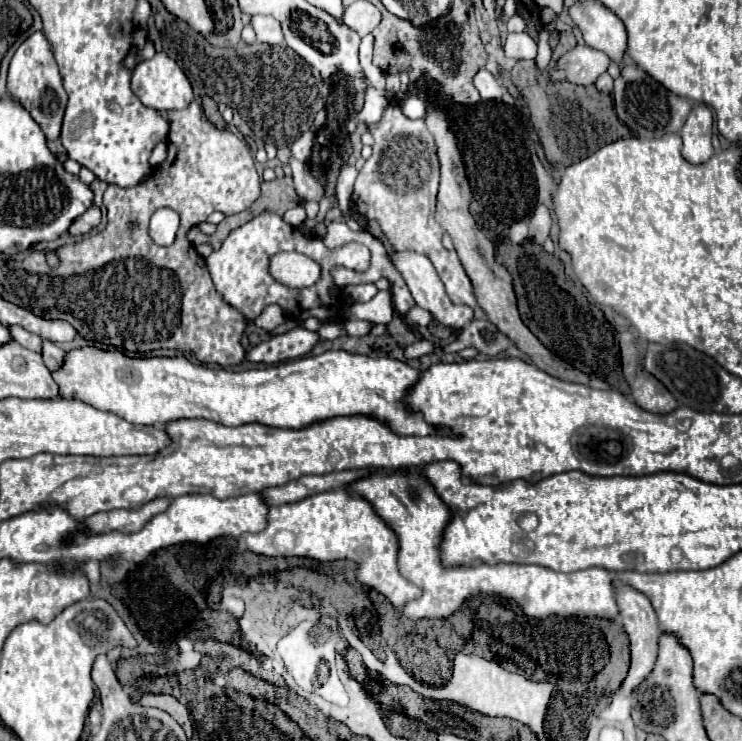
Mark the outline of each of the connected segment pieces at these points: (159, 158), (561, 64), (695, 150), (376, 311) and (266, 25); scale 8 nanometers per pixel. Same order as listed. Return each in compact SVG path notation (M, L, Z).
M159 142L159 144L153 148L153 154L151 154L151 158L149 158L149 164L151 164L151 166L159 166L159 164L165 160L165 156L167 156L167 144L165 144L165 142Z
M577 44L567 54L563 54L555 68L549 72L551 82L571 82L577 86L593 84L603 72L607 72L609 56L591 46Z
M695 104L681 128L683 158L691 164L703 164L713 156L713 114L705 104Z
M377 292L365 304L349 304L343 310L343 316L349 320L367 320L373 324L389 324L395 314L391 292Z
M253 16L251 24L257 32L257 40L265 42L269 46L279 46L283 44L283 32L281 32L281 24L273 18L273 16Z

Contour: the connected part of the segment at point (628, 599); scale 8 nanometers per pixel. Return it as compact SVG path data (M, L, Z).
M615 582L615 596L617 596L617 604L619 604L619 622L623 624L627 636L629 636L629 642L631 642L631 668L629 668L629 674L627 678L623 680L621 688L617 690L619 694L631 694L649 674L651 674L651 668L655 666L655 660L657 660L657 640L659 640L659 622L657 622L657 614L649 602L649 598L641 592L637 592L635 588L631 586L625 586L621 582Z

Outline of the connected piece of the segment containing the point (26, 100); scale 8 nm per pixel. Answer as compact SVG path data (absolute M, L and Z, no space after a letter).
M39 30L33 32L13 54L13 60L9 64L9 78L7 78L7 92L17 98L31 116L39 122L43 128L47 140L57 140L61 134L61 122L63 112L67 106L67 92L63 88L63 80L59 74L59 66L55 64L53 48L47 40L47 36Z

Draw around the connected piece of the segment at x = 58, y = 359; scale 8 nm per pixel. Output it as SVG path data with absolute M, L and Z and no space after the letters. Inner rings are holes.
M45 340L45 342L43 342L43 360L45 360L45 366L47 366L51 372L57 372L57 370L63 366L65 352L63 352L61 348L57 348L53 342Z

